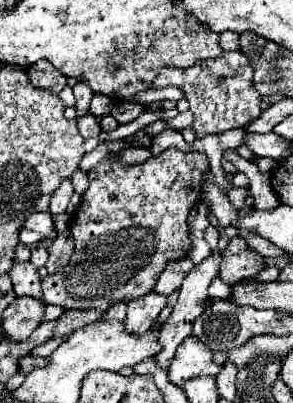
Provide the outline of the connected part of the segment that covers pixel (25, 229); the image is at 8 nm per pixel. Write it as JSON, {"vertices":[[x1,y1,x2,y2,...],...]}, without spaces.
{"vertices":[[30,214,30,218,26,218,26,222,22,224,22,230,18,232,18,240,26,246,36,246,42,240,48,240,54,236,54,224,52,224,52,216,50,214]]}

